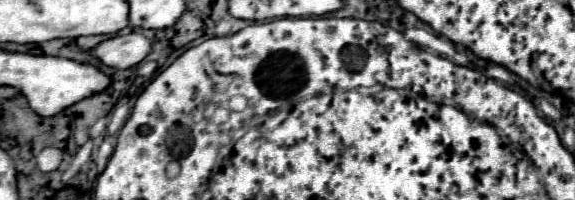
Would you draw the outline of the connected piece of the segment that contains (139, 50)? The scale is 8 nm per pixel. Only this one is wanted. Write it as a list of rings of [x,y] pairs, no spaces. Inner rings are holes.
[[[141,34],[115,36],[99,42],[91,52],[105,66],[133,68],[151,52],[151,42],[147,42]]]

